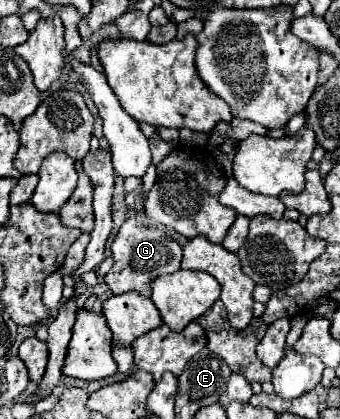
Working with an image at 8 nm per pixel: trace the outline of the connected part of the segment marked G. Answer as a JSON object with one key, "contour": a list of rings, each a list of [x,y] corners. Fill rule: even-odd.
{"contour":[[[130,218],[120,226],[120,230],[112,242],[112,258],[114,258],[114,266],[104,276],[104,282],[108,284],[108,288],[114,294],[124,294],[124,292],[136,290],[142,296],[150,296],[150,282],[154,278],[180,270],[182,246],[172,236],[168,236],[164,230],[142,226],[134,218]]]}

